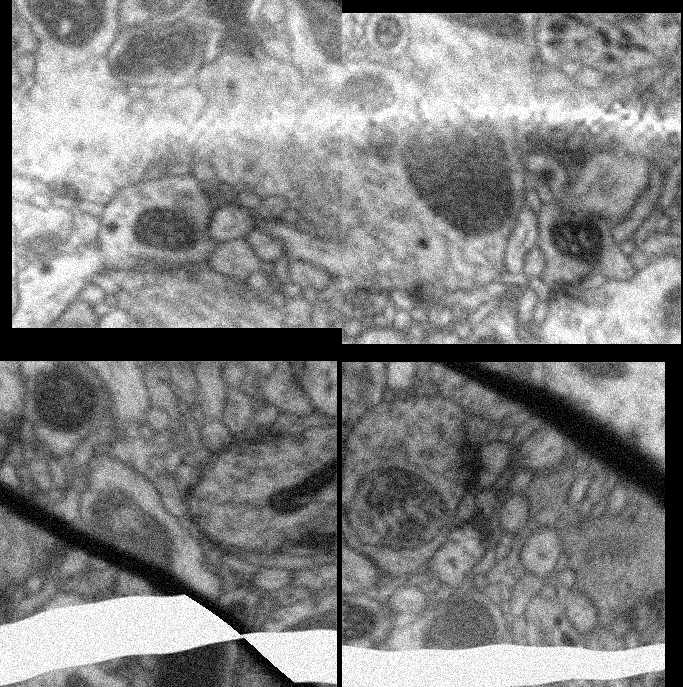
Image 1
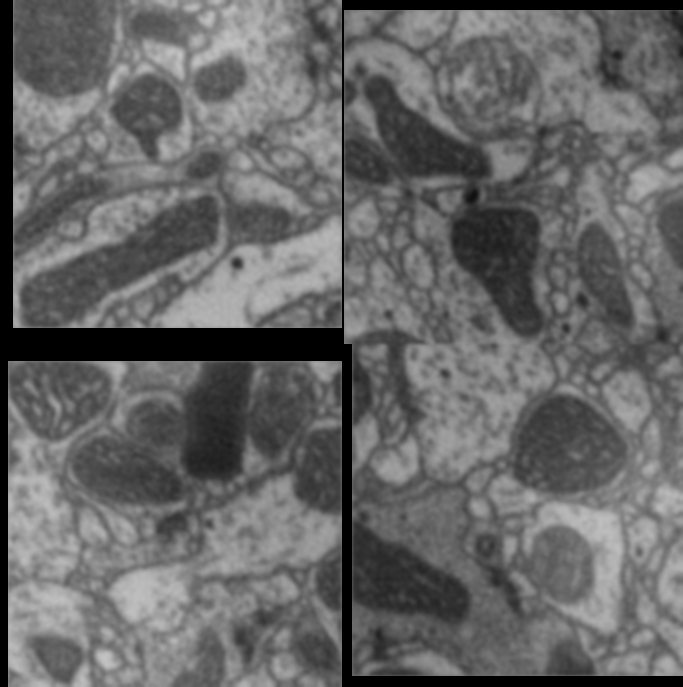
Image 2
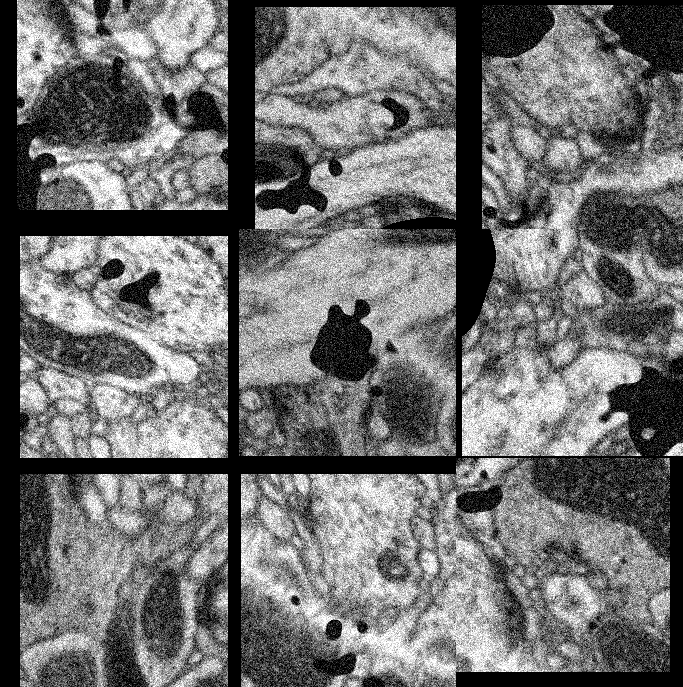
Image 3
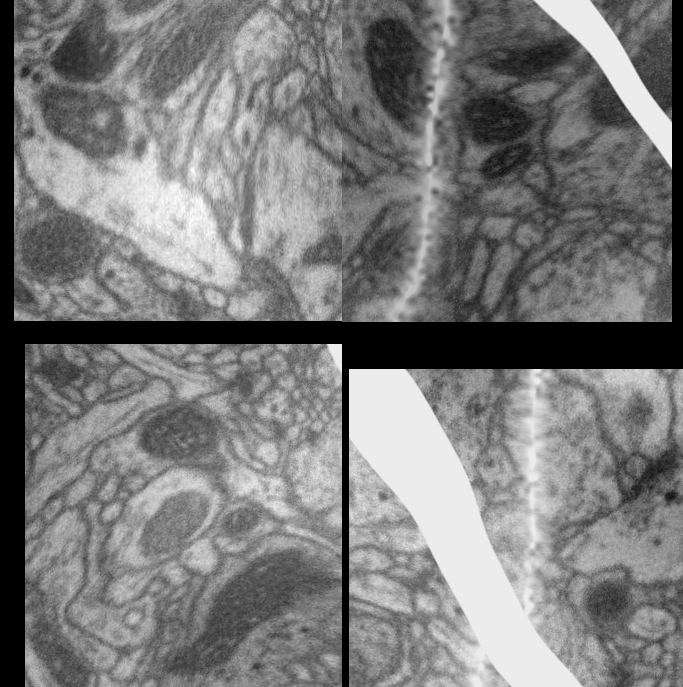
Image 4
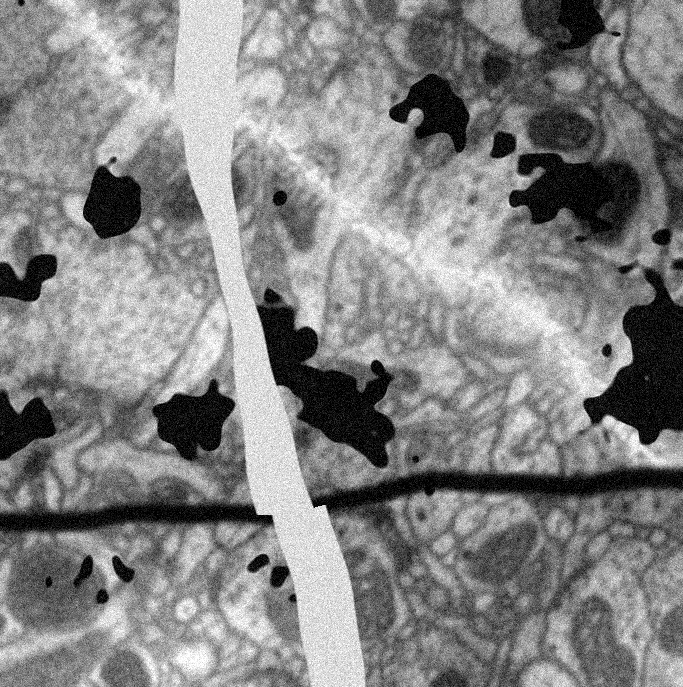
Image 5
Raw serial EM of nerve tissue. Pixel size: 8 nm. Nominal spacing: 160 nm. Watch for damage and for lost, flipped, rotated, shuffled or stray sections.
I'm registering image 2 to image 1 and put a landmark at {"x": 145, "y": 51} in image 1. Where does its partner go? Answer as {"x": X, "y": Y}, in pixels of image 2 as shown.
{"x": 106, "y": 465}

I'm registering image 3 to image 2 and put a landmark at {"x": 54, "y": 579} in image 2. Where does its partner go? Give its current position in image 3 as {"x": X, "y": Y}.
{"x": 424, "y": 115}

